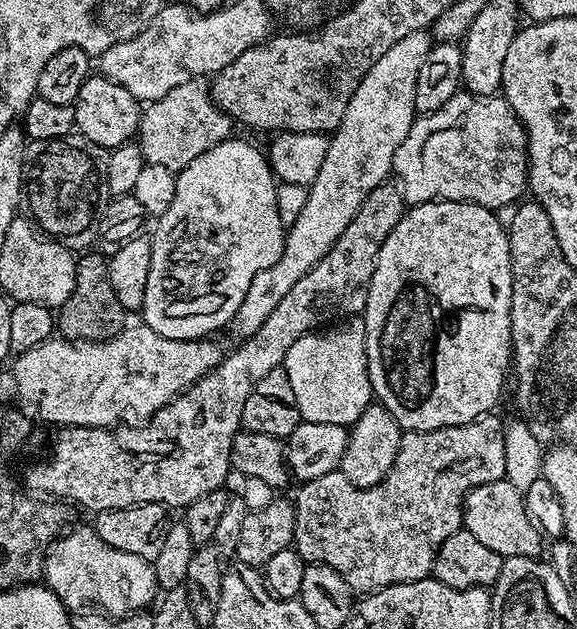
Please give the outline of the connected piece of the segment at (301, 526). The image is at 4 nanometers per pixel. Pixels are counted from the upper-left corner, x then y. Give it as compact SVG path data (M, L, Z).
M488 413L477 417L471 423L457 425L456 427L446 427L445 429L433 429L432 431L404 431L401 449L397 453L397 461L393 469L381 482L372 487L358 487L345 477L341 470L326 473L315 480L300 482L299 492L293 495L295 504L295 538L293 540L293 550L306 561L306 563L324 563L329 565L329 569L337 569L341 577L345 577L345 585L349 585L352 593L360 596L370 595L373 591L380 591L382 587L397 585L398 583L412 583L418 579L428 578L432 574L435 566L435 550L445 541L445 537L453 537L463 527L463 501L473 488L480 487L486 483L492 483L504 478L507 474L505 469L505 441L503 433L505 430L504 420L498 419L498 414Z

